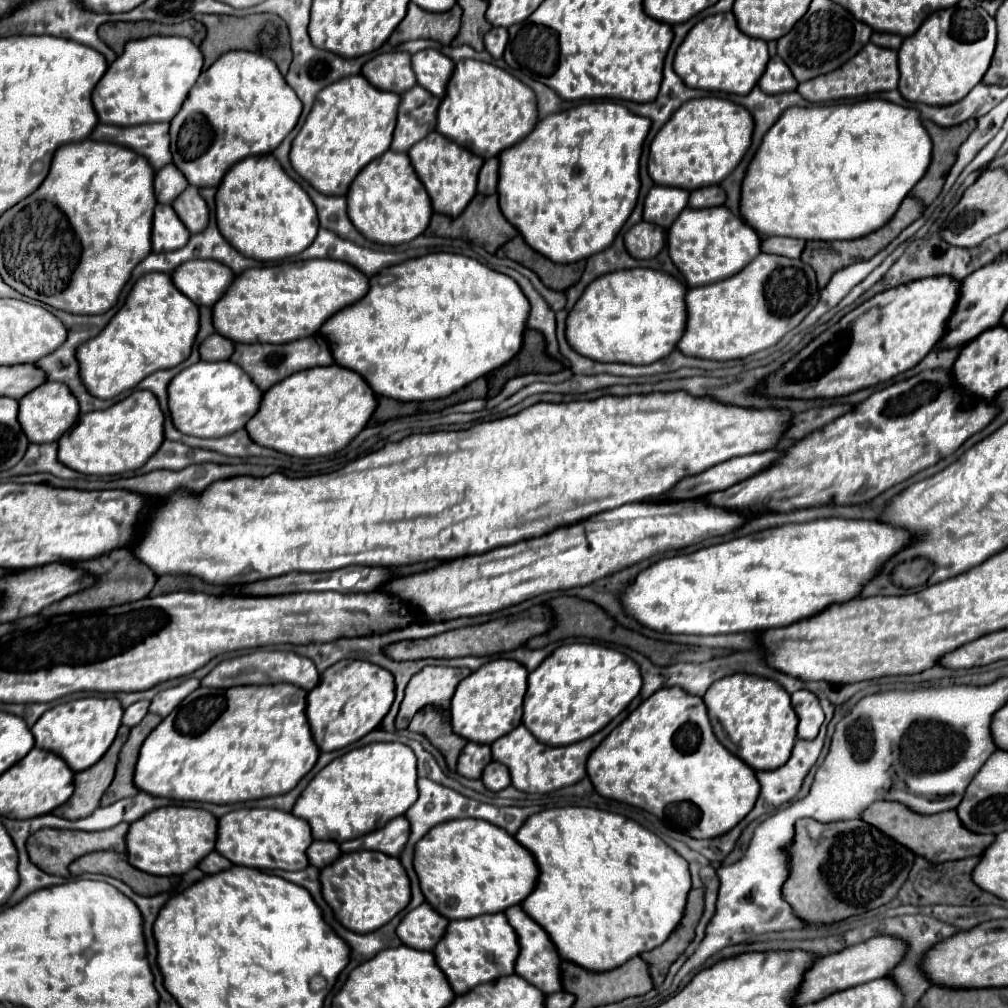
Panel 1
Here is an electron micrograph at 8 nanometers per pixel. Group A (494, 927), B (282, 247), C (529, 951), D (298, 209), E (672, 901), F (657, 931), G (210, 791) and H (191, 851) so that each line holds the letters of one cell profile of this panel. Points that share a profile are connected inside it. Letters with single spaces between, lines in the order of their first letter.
A
B D
C
E F
G
H

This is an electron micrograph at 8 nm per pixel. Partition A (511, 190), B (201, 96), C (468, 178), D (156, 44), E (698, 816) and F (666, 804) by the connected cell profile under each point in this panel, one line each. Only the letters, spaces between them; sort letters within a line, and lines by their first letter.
A
B
C
D
E F

